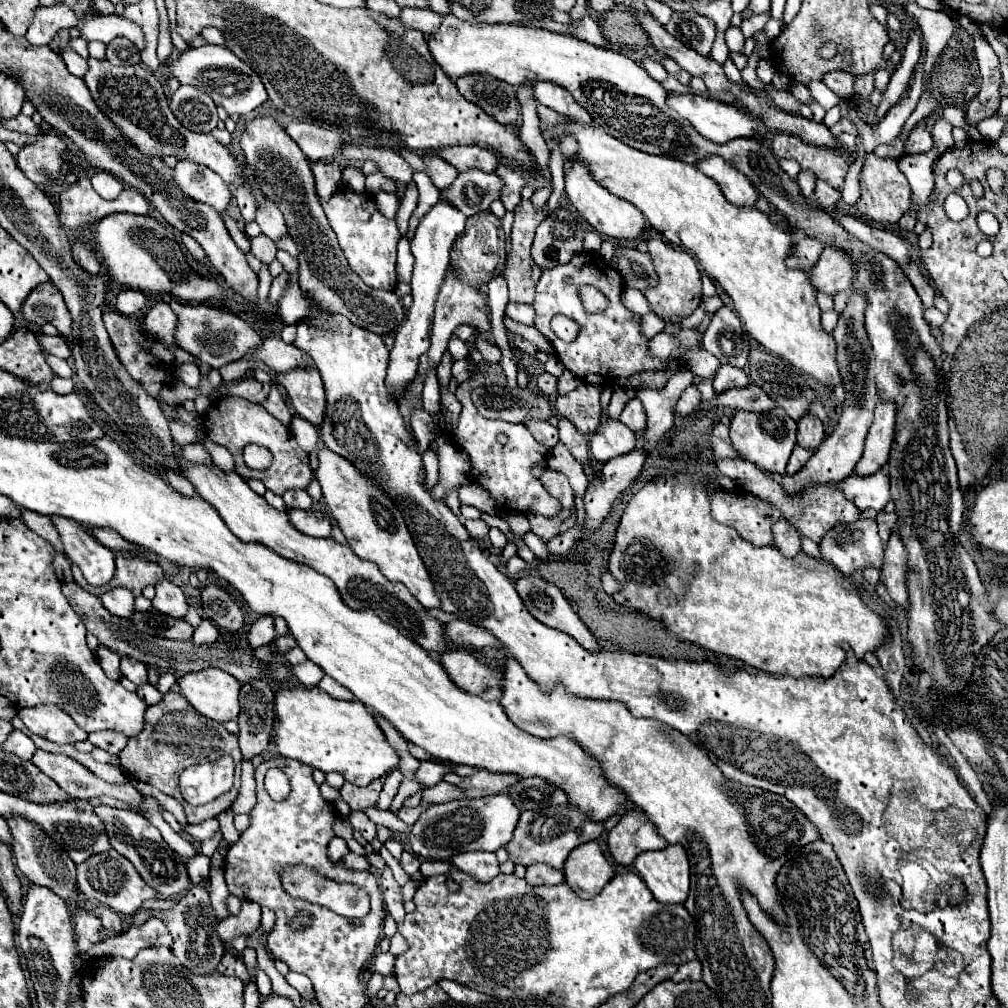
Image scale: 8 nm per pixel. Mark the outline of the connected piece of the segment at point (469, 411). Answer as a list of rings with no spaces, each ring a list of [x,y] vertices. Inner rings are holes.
[[[481,362],[479,368],[481,370],[471,380],[463,382],[457,390],[457,396],[461,398],[461,404],[463,404],[463,412],[459,416],[459,428],[453,432],[451,438],[469,454],[471,466],[473,466],[473,470],[471,470],[473,476],[477,478],[477,482],[483,488],[487,488],[491,492],[491,496],[495,498],[495,502],[501,510],[523,512],[523,514],[537,512],[547,518],[557,516],[561,512],[559,500],[549,496],[547,490],[541,486],[541,482],[537,478],[533,478],[533,474],[531,474],[531,468],[547,456],[547,448],[543,444],[539,444],[525,426],[509,424],[505,420],[487,420],[477,412],[477,408],[473,408],[471,390],[475,384],[495,384],[501,388],[507,384],[505,374],[499,364]],[[499,434],[509,436],[509,442],[505,446],[499,444],[499,440],[497,440]]]

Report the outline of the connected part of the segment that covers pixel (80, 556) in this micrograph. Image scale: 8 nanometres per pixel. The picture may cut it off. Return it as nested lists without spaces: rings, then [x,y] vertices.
[[[53,516],[55,528],[59,530],[67,558],[77,564],[91,586],[107,584],[115,574],[115,554],[101,546],[81,524]]]

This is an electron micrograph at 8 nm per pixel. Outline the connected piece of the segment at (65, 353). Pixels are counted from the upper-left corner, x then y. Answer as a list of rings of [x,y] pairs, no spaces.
[[[41,334],[39,336],[39,344],[47,350],[47,352],[51,352],[51,354],[55,354],[55,356],[59,356],[59,358],[71,358],[71,348],[69,348],[69,344],[65,342],[65,338],[61,338],[61,336],[45,336],[45,334]]]

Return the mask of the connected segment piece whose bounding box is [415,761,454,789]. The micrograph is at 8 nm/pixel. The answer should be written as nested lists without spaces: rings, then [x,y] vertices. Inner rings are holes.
[[[421,761],[415,776],[423,784],[423,787],[428,789],[443,780],[445,774],[452,773],[453,771],[453,768],[447,765],[434,764],[431,761]]]

